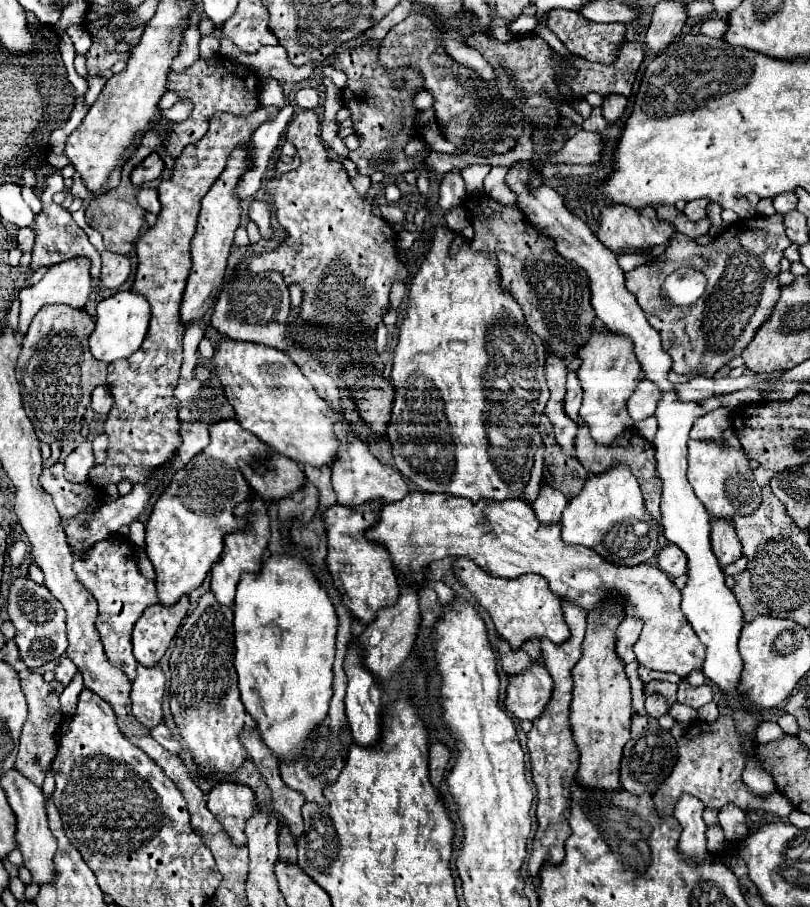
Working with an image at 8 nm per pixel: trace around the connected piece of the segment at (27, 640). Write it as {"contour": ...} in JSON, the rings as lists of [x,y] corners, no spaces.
{"contour":[[[25,575],[13,577],[11,587],[9,587],[7,613],[17,629],[15,643],[29,669],[37,669],[45,661],[55,661],[67,651],[63,605],[59,605],[59,601],[55,601],[55,597],[51,595],[51,591],[45,585],[39,585]]]}

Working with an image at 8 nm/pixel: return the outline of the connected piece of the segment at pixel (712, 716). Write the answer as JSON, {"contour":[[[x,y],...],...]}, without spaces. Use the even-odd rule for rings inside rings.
{"contour":[[[714,701],[708,703],[707,705],[704,705],[701,707],[701,709],[698,710],[699,719],[707,723],[715,722],[718,719],[719,715],[720,713],[718,704]]]}

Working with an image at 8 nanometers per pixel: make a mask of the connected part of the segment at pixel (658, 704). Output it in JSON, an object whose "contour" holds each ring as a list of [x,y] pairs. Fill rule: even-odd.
{"contour":[[[649,695],[645,697],[645,709],[651,717],[659,717],[667,713],[667,699],[663,695]]]}

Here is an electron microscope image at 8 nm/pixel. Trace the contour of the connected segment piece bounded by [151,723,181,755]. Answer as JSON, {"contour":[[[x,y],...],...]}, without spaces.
{"contour":[[[159,723],[157,727],[153,727],[153,729],[151,729],[151,737],[153,737],[159,745],[163,745],[167,751],[171,751],[171,753],[175,753],[175,755],[181,751],[179,741],[173,739],[173,735],[171,735],[171,731],[167,729],[165,723]]]}

